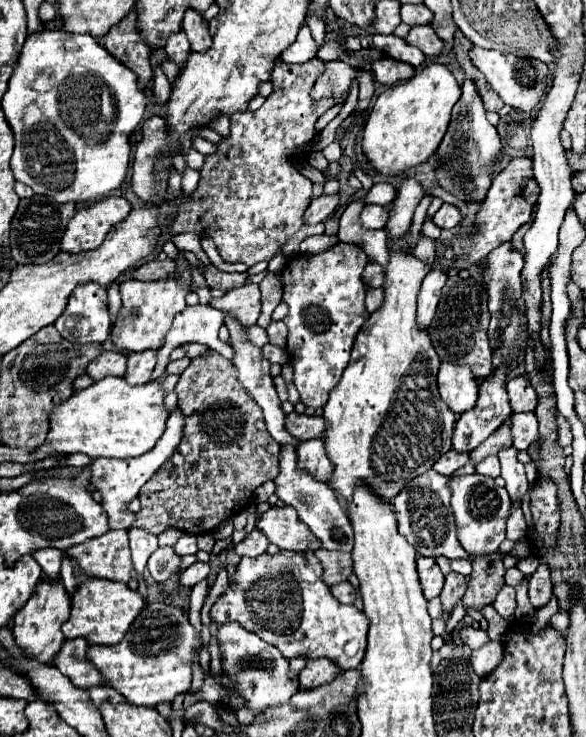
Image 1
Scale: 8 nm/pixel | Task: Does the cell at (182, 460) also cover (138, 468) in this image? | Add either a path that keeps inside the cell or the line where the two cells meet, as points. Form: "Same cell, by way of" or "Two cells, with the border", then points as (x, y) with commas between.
Two cells, with the border (138, 498), (139, 491), (143, 488), (143, 485), (155, 475), (163, 466), (163, 463), (171, 459), (175, 449), (181, 444), (185, 421)

